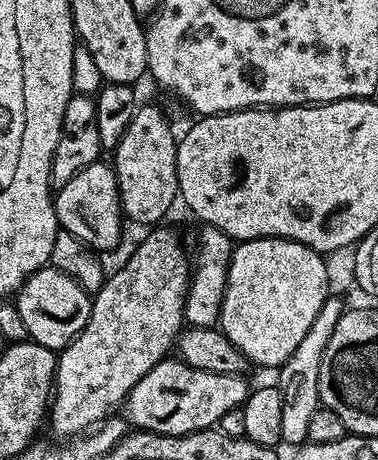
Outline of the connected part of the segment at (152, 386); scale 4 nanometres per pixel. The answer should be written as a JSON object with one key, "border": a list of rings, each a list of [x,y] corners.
{"border":[[[180,358],[161,360],[126,395],[124,419],[135,429],[165,436],[183,436],[214,428],[228,410],[241,408],[250,397],[252,388],[246,385],[246,378],[242,374],[229,376],[193,368]]]}

